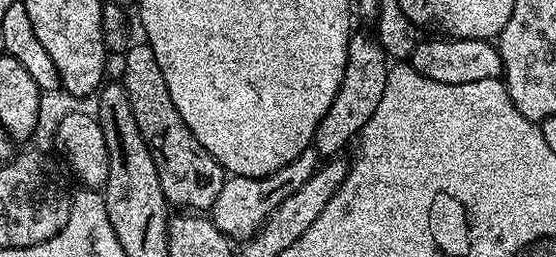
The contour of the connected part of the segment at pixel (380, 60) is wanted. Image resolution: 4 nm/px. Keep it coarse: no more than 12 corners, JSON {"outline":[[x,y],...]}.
{"outline":[[350,38],[344,79],[317,136],[357,138],[384,95],[388,56]]}

